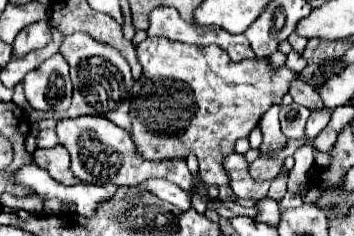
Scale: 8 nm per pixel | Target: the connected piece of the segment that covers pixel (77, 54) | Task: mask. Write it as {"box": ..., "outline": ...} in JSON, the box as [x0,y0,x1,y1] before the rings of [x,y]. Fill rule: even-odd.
{"box":[59,32,133,132],"outline":[[[77,32],[71,36],[65,36],[59,48],[59,54],[69,62],[71,66],[71,80],[73,80],[73,104],[65,112],[67,118],[77,116],[105,116],[123,130],[131,132],[131,88],[133,88],[133,76],[131,68],[125,62],[125,58],[119,54],[117,48],[97,42],[85,32]]]}

